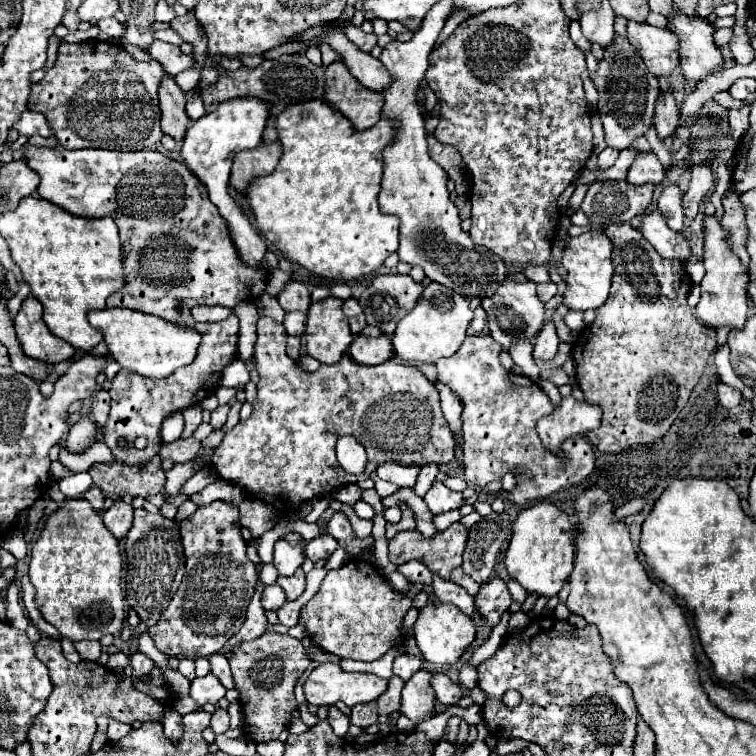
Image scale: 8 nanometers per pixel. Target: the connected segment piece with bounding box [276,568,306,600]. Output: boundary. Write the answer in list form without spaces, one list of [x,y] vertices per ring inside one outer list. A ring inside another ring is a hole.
[[[298,568],[294,576],[288,576],[288,578],[282,576],[282,578],[278,578],[276,582],[280,584],[280,588],[284,590],[284,594],[286,594],[288,600],[296,600],[296,598],[304,592],[304,586],[306,586],[306,580],[304,580],[304,572],[302,572],[302,568]]]

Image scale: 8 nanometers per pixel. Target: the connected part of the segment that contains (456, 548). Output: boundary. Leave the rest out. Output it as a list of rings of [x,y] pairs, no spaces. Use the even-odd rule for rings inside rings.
[[[454,522],[448,530],[438,532],[432,538],[424,538],[420,532],[416,530],[406,530],[406,532],[398,532],[392,540],[388,540],[388,550],[390,550],[390,562],[394,564],[406,564],[410,560],[420,560],[424,566],[428,566],[434,574],[438,574],[440,578],[448,580],[450,572],[454,568],[458,568],[462,564],[462,552],[464,552],[464,544],[468,540],[468,530],[460,524]]]

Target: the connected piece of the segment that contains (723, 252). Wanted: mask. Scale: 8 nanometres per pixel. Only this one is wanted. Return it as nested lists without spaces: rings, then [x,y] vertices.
[[[716,214],[704,218],[704,268],[706,276],[700,282],[700,302],[696,306],[696,316],[706,322],[710,328],[718,326],[732,326],[742,328],[748,316],[748,282],[750,272],[742,266],[740,258],[732,252],[728,244],[728,232],[722,228]]]

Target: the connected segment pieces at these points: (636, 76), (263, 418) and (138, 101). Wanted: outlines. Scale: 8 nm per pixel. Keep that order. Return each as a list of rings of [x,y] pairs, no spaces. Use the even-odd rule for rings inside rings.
[[[614,36],[614,42],[604,48],[604,58],[598,62],[598,70],[590,74],[598,90],[598,112],[604,124],[606,142],[612,148],[624,150],[634,138],[642,136],[654,120],[654,102],[660,94],[658,78],[652,76],[646,64],[640,60],[636,48],[628,44],[624,36]]]
[[[272,318],[258,320],[254,358],[260,380],[256,384],[256,402],[252,404],[252,416],[228,430],[210,458],[214,472],[222,480],[240,486],[252,498],[258,498],[272,506],[278,514],[290,514],[312,496],[332,494],[344,484],[368,478],[382,462],[392,460],[398,464],[424,466],[430,462],[442,464],[454,460],[456,440],[440,410],[438,390],[418,368],[398,364],[396,360],[388,360],[378,366],[360,366],[346,354],[344,358],[340,358],[338,364],[320,366],[316,372],[304,372],[300,364],[288,358],[286,336],[288,334],[282,322],[276,322]],[[344,434],[354,436],[368,454],[368,464],[362,476],[350,476],[336,460],[334,446],[336,440]]]
[[[60,42],[54,68],[46,72],[42,82],[32,84],[28,108],[48,118],[54,136],[68,150],[144,150],[162,138],[160,108],[156,106],[162,78],[164,70],[156,60],[138,62],[114,42]]]

